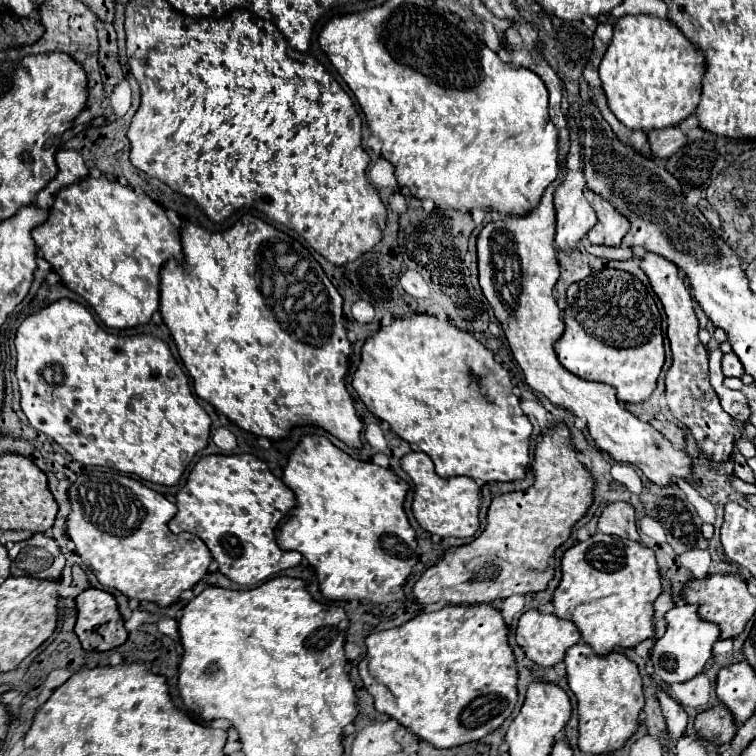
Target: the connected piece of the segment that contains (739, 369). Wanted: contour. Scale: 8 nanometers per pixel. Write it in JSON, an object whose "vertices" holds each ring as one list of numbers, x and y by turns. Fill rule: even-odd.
{"vertices":[[734,352,724,354,722,372,724,372,724,376,742,376,744,374,744,366,742,366,742,362,738,362,738,356]]}

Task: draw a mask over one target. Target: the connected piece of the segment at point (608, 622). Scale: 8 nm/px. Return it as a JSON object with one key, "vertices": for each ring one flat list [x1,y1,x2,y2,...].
{"vertices":[[600,530,584,542,576,542,562,554,562,580,554,590,554,614,564,620,572,620,586,644,594,648,596,654,606,654,616,648,636,646,654,634,654,600,662,594,662,576,656,564,654,550,642,542,626,542,624,538,614,538,612,534,602,534]]}

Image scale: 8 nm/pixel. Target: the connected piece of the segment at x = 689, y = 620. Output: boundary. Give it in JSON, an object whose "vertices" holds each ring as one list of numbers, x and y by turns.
{"vertices":[[678,602,672,610,666,612,666,632,662,638,656,640,654,648,650,650,650,664,654,668,654,676,658,676,666,684,686,682,704,670,704,664,710,658,712,644,718,640,720,630,716,624,704,622,698,618,698,606]]}

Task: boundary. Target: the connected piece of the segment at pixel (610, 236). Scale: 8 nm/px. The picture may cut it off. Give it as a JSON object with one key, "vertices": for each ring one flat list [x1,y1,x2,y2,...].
{"vertices":[[586,190,586,200,594,206,594,212,598,216,596,226,586,234,586,238,592,244,604,244,604,246,620,246,622,238,630,230,630,222,612,208,610,202,600,198,598,194]]}

